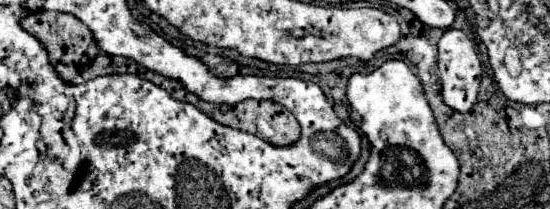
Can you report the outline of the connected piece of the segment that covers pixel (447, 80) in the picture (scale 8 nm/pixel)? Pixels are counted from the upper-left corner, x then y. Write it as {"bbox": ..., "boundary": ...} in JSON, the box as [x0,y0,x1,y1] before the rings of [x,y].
{"bbox":[438,29,482,113],"boundary":[[[448,29],[438,41],[438,51],[440,51],[438,75],[440,75],[440,81],[442,81],[444,103],[448,107],[452,107],[454,111],[466,113],[476,103],[476,95],[478,95],[480,79],[482,79],[482,63],[478,53],[476,53],[476,43],[472,39],[468,39],[468,35],[464,31]]]}

